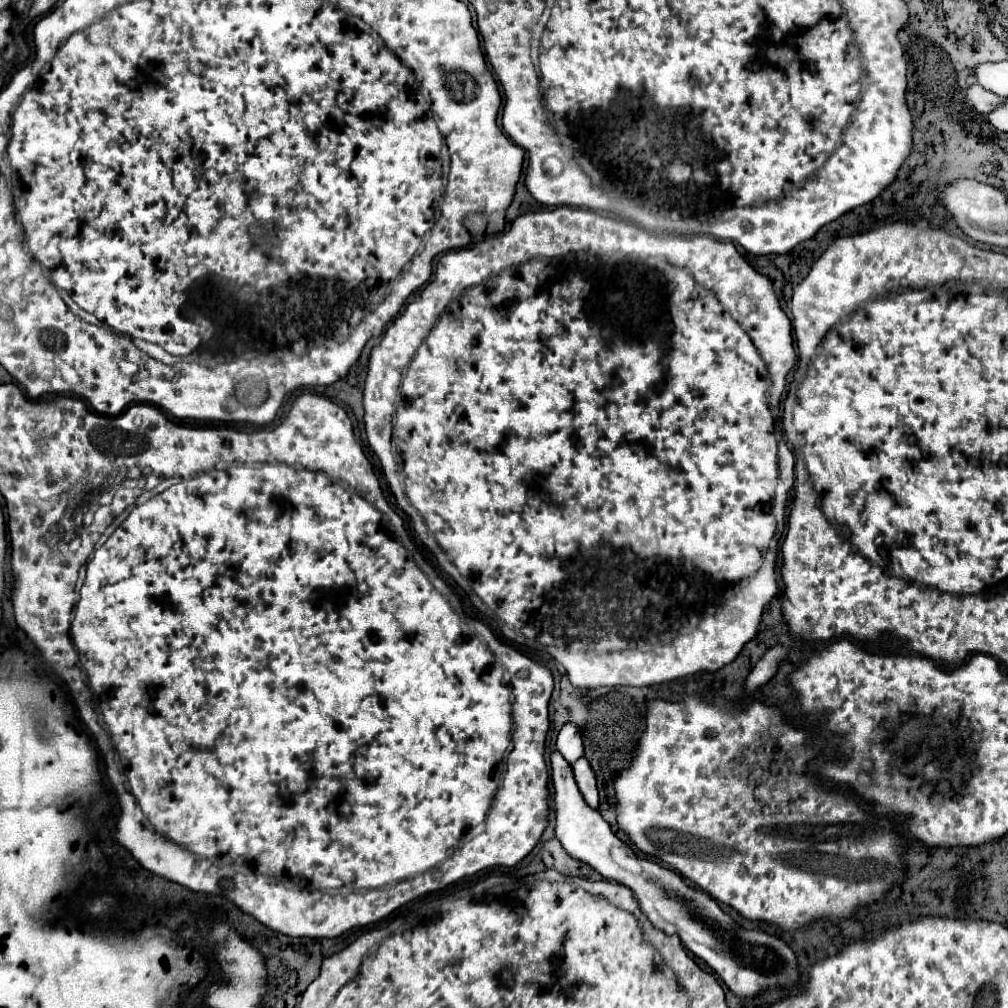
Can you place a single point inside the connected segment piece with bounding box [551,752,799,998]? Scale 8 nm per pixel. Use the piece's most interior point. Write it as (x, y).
(747, 961)

